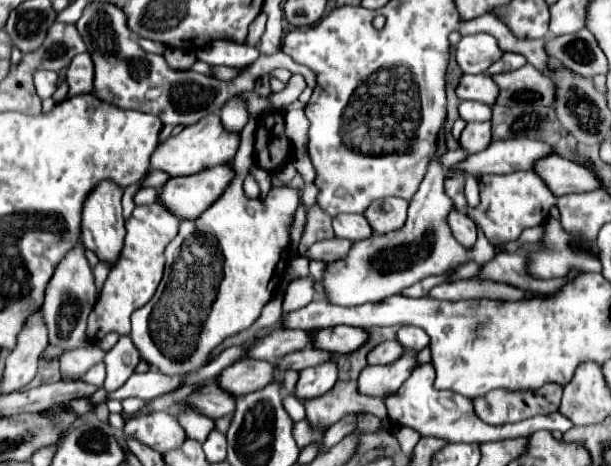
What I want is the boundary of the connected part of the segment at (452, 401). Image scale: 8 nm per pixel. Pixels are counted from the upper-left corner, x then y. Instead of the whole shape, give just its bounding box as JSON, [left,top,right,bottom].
[386,363,572,443]

